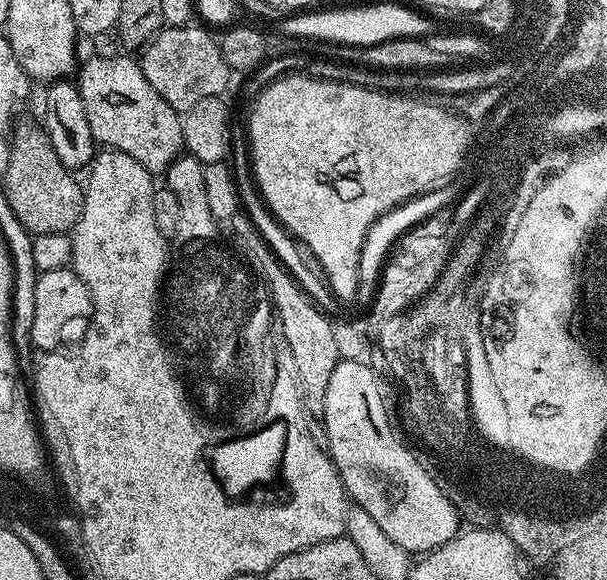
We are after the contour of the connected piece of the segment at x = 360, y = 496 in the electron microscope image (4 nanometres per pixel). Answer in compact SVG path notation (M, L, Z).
M340 360L333 370L321 405L321 428L323 432L327 431L325 447L339 471L348 497L358 507L363 508L365 514L371 515L377 521L377 526L381 526L381 530L385 530L385 534L389 534L389 538L397 542L397 546L412 554L430 553L457 536L461 525L455 521L455 514L446 501L443 501L443 497L436 491L419 464L415 463L412 456L400 448L399 441L395 440L390 426L392 413L389 411L388 401L383 401L383 396L379 393L381 384L377 374L375 378L373 369L371 364Z

